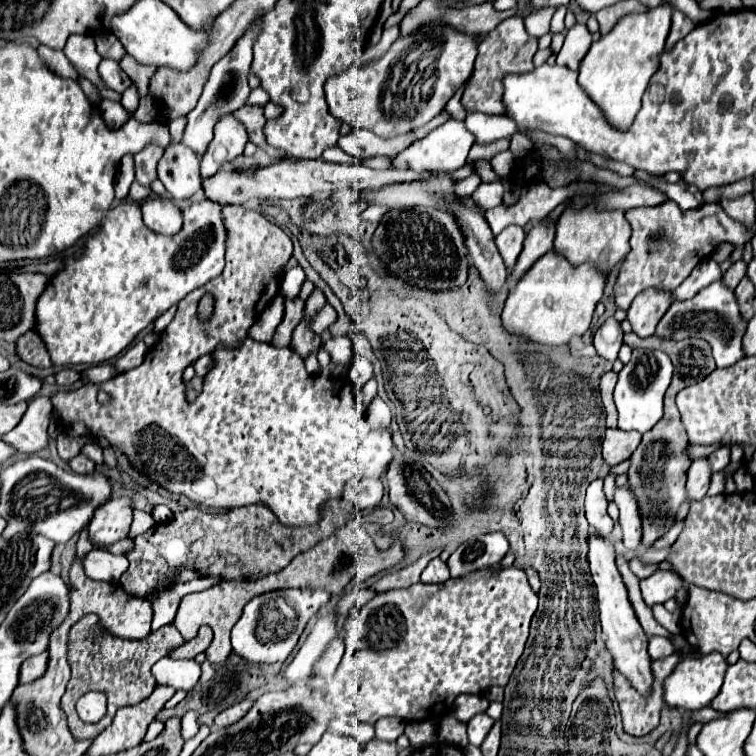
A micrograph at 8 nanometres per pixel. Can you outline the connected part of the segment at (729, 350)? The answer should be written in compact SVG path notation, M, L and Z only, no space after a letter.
M715 281L709 287L701 289L693 299L673 303L669 311L657 325L657 335L663 339L687 339L699 337L711 345L711 353L715 357L717 367L729 367L745 357L743 353L743 333L747 329L747 321L743 321L737 297L731 289L723 285L723 281Z

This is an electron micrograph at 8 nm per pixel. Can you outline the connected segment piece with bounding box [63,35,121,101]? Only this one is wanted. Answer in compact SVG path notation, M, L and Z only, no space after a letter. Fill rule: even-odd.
M71 35L63 53L75 65L75 69L79 71L79 75L85 77L85 79L89 79L99 89L101 99L113 101L121 99L121 95L111 89L107 89L107 85L103 85L103 79L99 77L97 67L99 67L99 61L103 57L97 53L95 41L93 41L91 35Z

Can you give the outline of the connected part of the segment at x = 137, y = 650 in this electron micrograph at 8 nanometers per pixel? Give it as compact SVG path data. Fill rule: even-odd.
M85 615L83 621L79 621L79 625L75 625L75 629L71 629L71 633L69 633L71 679L67 683L67 691L61 699L61 709L65 711L65 715L69 719L69 729L71 729L73 737L75 739L95 739L103 729L107 729L111 725L117 709L127 707L127 705L137 705L143 699L147 699L153 693L153 689L157 687L157 683L151 675L153 663L167 657L167 653L171 649L177 649L183 643L185 643L185 639L175 629L175 625L165 625L161 629L149 633L145 639L127 641L127 639L107 633L99 625L99 619L95 615ZM87 691L101 691L109 699L107 715L95 725L83 723L75 711L75 701Z

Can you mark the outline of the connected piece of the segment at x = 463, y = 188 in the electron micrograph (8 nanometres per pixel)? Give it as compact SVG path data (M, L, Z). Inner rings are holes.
M477 173L465 177L465 179L455 179L455 195L457 197L469 197L480 185L480 177Z

